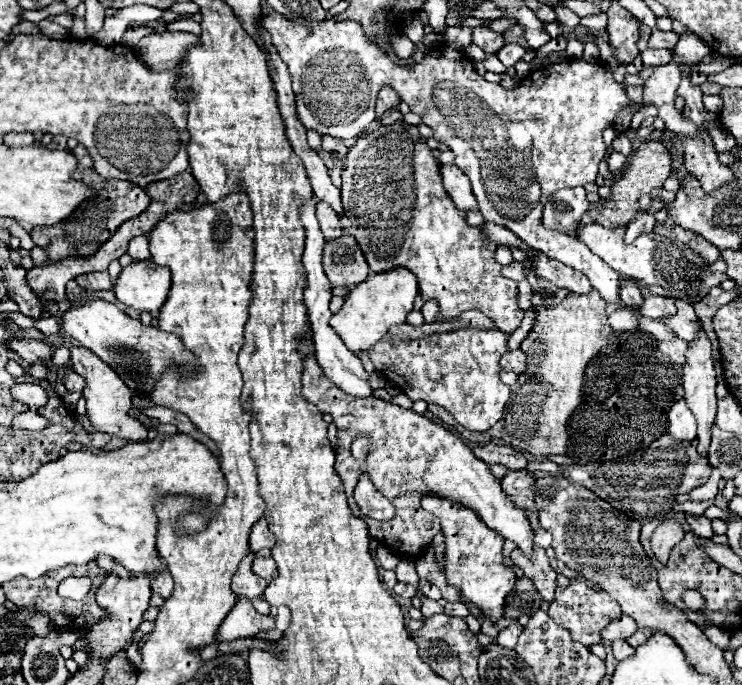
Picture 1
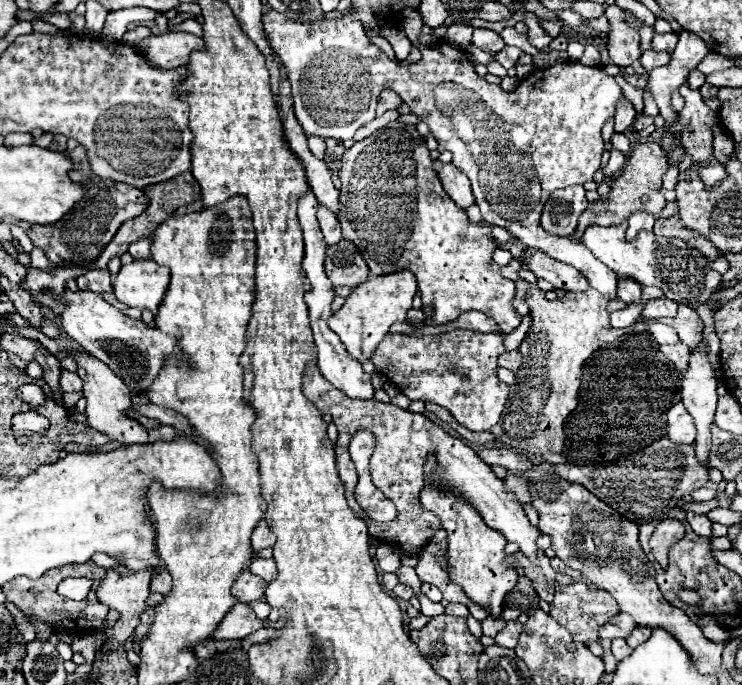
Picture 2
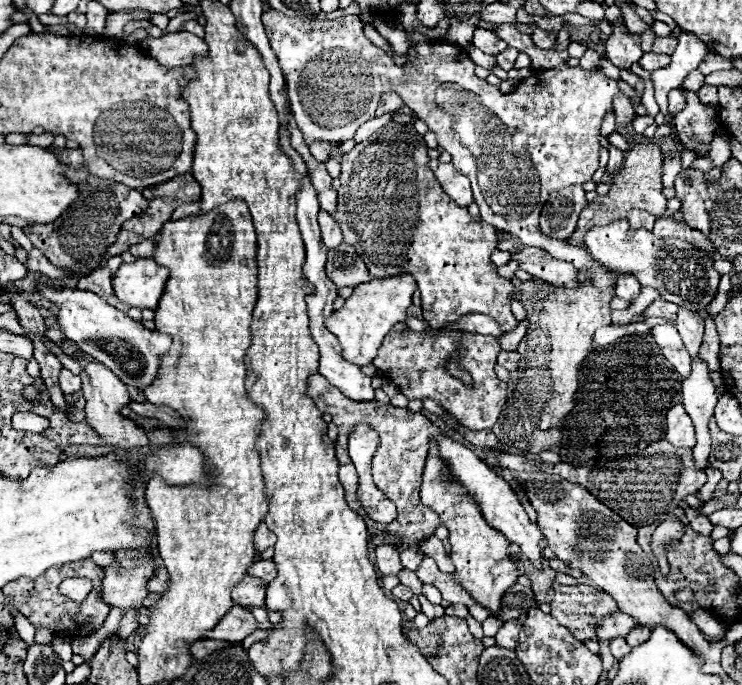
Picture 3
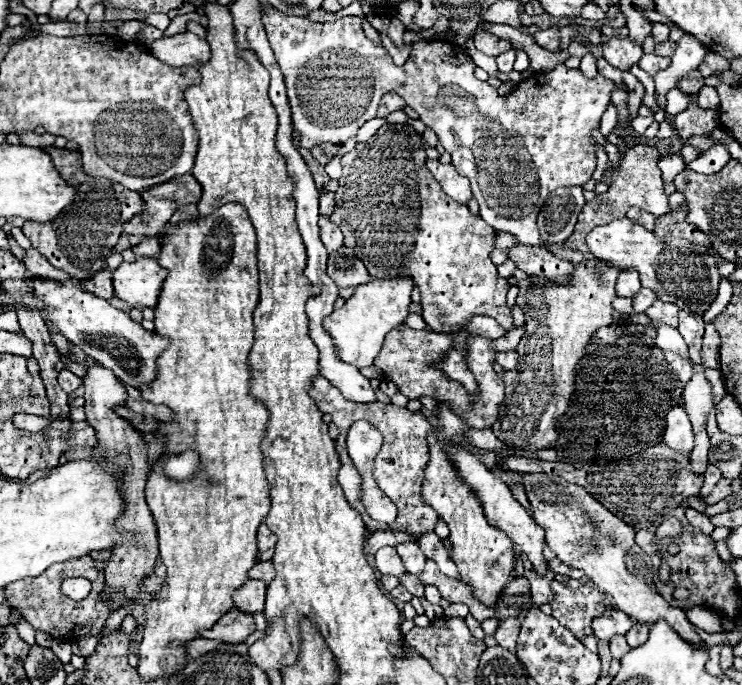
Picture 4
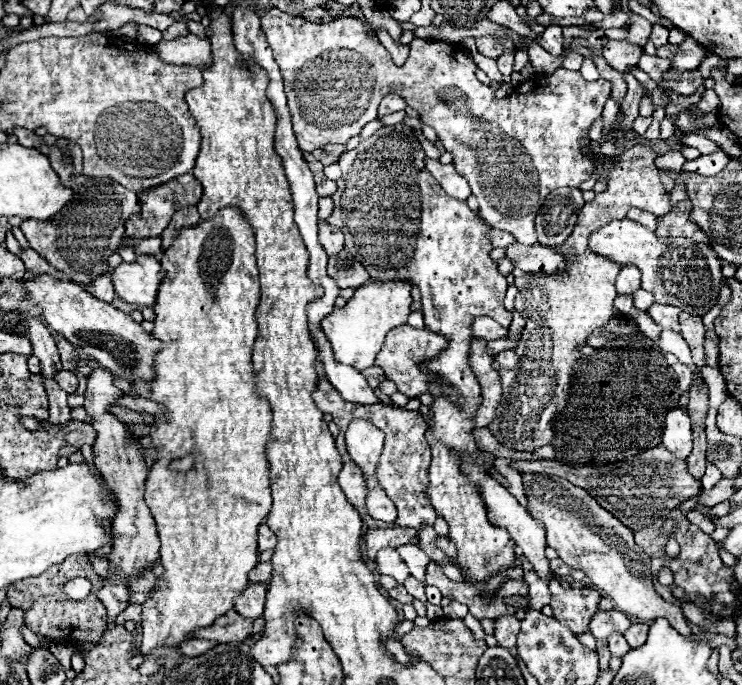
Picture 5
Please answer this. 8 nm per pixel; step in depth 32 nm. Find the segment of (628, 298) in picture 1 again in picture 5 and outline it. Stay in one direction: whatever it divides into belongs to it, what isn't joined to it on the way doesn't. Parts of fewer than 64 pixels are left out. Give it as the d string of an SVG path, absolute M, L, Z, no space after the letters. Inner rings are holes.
M620 266L620 274L616 276L618 294L634 294L640 288L640 274L636 266Z

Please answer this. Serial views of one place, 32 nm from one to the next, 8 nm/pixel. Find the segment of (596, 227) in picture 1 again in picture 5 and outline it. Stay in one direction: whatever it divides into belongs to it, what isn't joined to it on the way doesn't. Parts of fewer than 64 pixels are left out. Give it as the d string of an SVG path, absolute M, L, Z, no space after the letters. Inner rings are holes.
M618 220L600 228L590 236L590 248L618 264L636 264L642 272L642 288L652 292L654 302L676 306L692 316L708 314L718 302L722 276L722 260L708 244L690 242L686 238L658 238L652 230L632 222Z

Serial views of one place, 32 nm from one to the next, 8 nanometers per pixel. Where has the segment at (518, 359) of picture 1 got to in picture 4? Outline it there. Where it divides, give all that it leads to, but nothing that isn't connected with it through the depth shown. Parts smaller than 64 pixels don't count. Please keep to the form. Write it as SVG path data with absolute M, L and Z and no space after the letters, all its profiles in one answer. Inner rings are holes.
M498 352L496 354L496 362L504 368L504 370L514 370L518 364L518 354L516 352Z

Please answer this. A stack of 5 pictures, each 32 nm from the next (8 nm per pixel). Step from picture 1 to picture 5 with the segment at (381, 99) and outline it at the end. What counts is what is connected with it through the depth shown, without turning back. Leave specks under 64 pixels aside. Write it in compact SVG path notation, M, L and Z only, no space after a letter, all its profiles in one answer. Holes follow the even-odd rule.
M388 94L388 96L384 96L382 102L380 102L378 116L388 116L388 114L400 112L400 110L404 110L404 108L406 108L404 98L400 98L400 96L396 96L396 94Z

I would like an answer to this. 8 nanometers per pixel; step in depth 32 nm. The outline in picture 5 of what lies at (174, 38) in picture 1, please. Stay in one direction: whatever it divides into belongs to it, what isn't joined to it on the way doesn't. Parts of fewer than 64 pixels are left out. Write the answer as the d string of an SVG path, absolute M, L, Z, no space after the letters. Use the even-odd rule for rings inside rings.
M188 34L184 38L176 40L162 40L154 44L158 54L172 64L190 64L196 68L210 68L212 62L212 52L210 52L210 40L208 38L198 38L194 34Z

